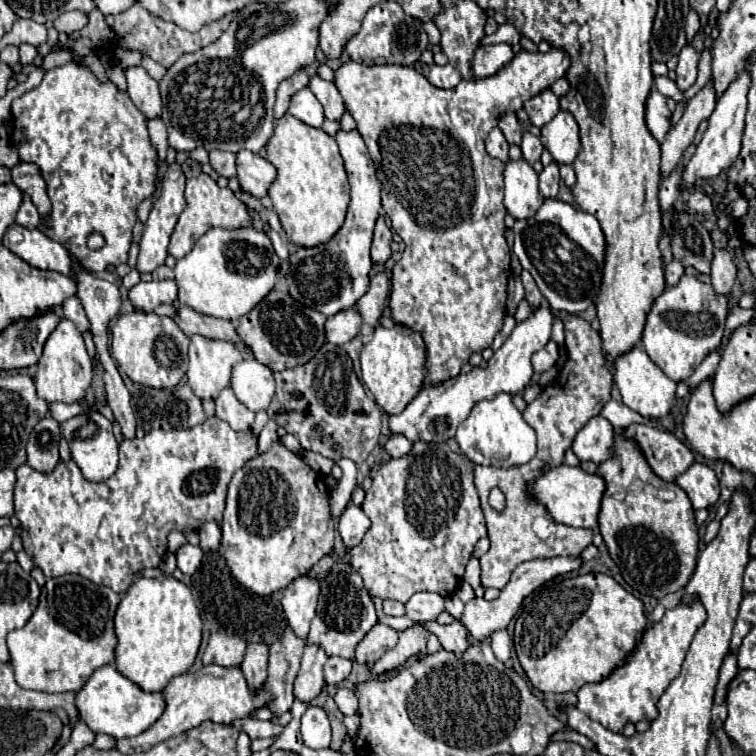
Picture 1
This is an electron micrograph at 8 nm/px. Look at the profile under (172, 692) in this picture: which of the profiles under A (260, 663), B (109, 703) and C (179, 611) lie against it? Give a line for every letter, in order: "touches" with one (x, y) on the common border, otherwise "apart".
A: touches (247, 683)
B: touches (151, 724)
C: touches (174, 677)

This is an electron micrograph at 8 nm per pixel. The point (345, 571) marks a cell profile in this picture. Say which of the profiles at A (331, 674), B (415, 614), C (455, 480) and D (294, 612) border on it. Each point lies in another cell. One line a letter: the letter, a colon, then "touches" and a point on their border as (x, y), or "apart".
A: touches (341, 657)
B: apart
C: touches (360, 576)
D: touches (315, 612)

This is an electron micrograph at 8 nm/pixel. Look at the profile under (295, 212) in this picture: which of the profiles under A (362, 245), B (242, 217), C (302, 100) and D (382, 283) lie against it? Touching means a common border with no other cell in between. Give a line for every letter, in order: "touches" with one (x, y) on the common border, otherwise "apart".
A: touches (348, 194)
B: apart
C: touches (302, 121)
D: apart

